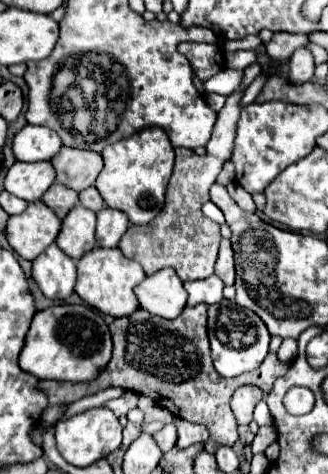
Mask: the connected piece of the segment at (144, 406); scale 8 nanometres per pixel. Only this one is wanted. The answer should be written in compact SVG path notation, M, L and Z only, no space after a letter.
M139 396L138 408L144 414L143 424L153 422L153 420L159 420L159 422L163 422L163 424L169 424L169 422L175 420L175 416L173 416L169 410L157 406L151 398L145 398L145 396Z

